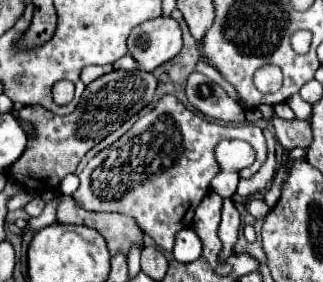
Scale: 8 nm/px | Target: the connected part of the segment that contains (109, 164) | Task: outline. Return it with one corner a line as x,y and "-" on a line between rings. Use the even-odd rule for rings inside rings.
163,95
157,105
147,115
139,117
123,137
99,151
85,165
79,175
81,185
73,193
73,199
89,211
125,213
133,217
141,231
147,233
161,249
173,251
177,231
191,227
195,207
201,203
203,195
209,193
211,179
217,173
213,147
221,139
255,143
257,159
243,171
243,177
251,177
259,171
265,161
265,137
259,127
223,127
189,111
175,95
-
131,181
145,183
131,187

